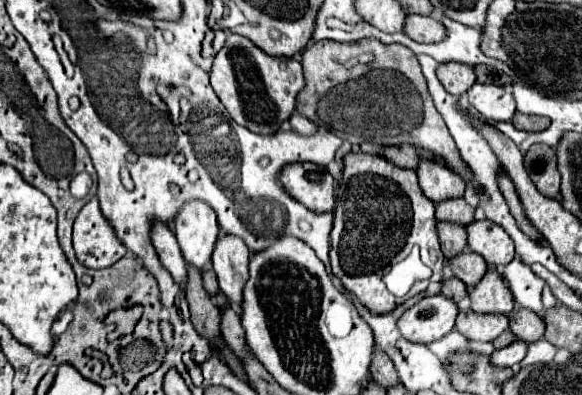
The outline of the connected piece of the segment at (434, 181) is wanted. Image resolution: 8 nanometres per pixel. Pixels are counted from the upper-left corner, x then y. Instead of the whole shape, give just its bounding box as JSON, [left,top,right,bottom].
[417,159,465,203]

